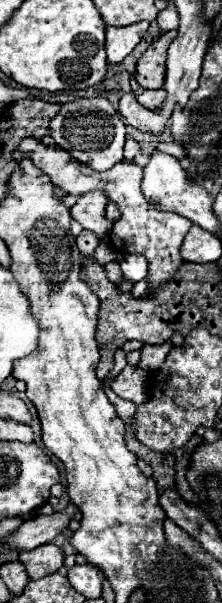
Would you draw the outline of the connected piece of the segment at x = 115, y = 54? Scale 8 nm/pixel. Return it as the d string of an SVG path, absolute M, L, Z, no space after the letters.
M136 22L130 26L108 26L106 28L106 54L108 62L122 62L134 46L142 40L148 30L148 22Z

